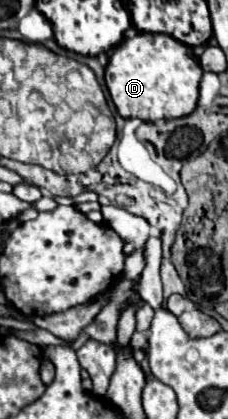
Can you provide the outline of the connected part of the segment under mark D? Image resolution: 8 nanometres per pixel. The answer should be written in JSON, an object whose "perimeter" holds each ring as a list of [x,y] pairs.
{"perimeter":[[[137,32],[125,38],[111,54],[105,68],[105,84],[123,118],[153,122],[159,118],[189,116],[199,98],[199,80],[203,70],[189,46],[169,34]]]}

